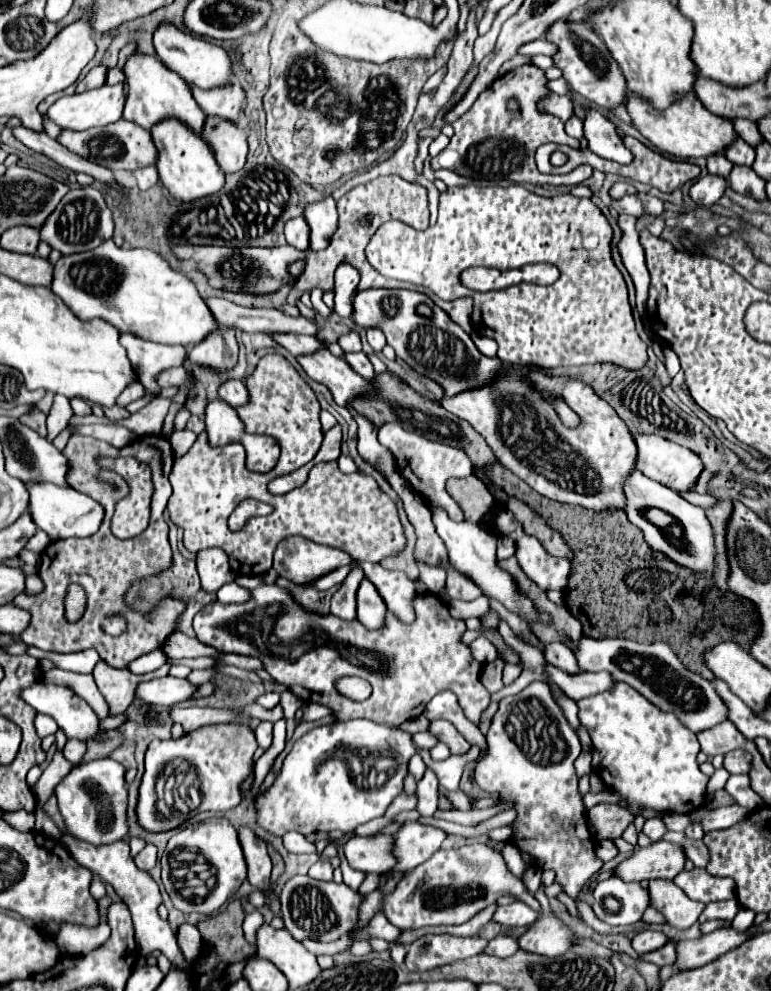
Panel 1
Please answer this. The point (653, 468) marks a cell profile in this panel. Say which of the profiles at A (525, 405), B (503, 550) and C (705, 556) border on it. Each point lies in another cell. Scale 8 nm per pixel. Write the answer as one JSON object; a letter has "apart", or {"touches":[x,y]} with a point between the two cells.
{"A":{"touches":[636,451]},"B":"apart","C":{"touches":[657,481]}}

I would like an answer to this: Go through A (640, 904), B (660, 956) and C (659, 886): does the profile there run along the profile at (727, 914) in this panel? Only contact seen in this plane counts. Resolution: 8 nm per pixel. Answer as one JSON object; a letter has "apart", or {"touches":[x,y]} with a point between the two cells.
{"A":"apart","B":"apart","C":{"touches":[701,912]}}

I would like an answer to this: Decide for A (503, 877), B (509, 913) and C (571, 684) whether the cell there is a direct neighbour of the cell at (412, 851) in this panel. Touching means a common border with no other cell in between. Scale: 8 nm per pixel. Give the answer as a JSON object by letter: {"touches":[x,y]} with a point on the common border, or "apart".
{"A":{"touches":[423,862]},"B":"apart","C":"apart"}

